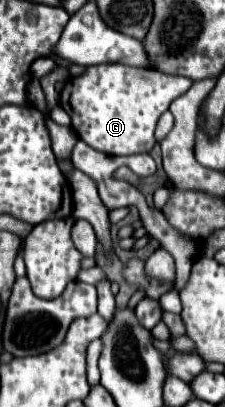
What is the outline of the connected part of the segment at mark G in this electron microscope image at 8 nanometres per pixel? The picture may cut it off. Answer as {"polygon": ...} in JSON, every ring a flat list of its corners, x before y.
{"polygon":[[100,64,70,78,60,92,60,106,72,118,78,136,92,148,112,156,150,152,156,144,156,120,168,110,172,100,182,96,192,82,184,76,160,74,154,70,124,64]]}

